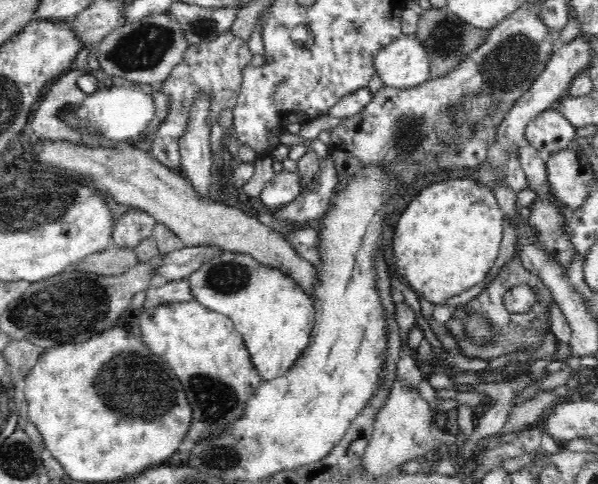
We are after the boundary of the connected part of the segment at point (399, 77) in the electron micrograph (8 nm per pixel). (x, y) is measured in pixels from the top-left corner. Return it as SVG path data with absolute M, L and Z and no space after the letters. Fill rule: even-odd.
M403 33L375 55L372 67L382 85L409 89L428 80L430 61L415 35Z

